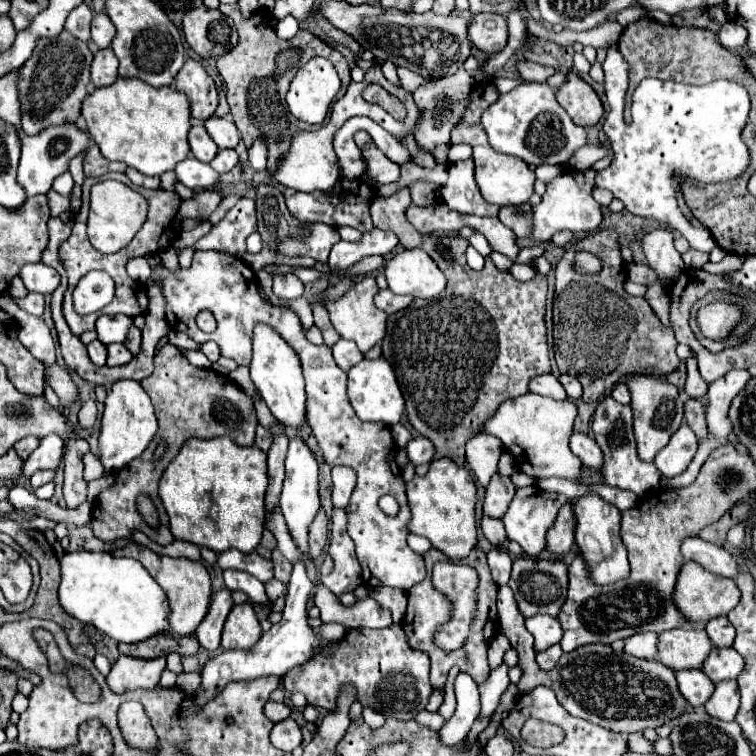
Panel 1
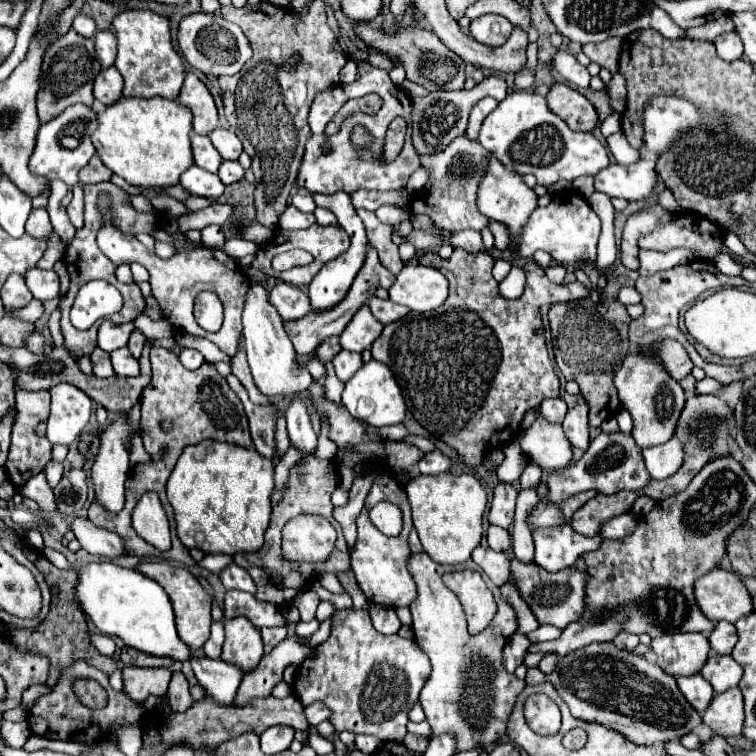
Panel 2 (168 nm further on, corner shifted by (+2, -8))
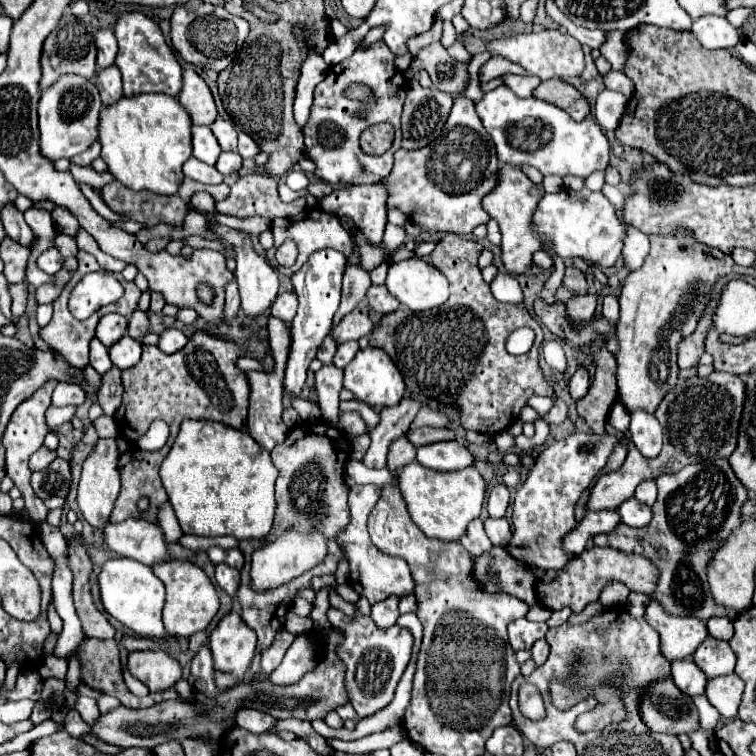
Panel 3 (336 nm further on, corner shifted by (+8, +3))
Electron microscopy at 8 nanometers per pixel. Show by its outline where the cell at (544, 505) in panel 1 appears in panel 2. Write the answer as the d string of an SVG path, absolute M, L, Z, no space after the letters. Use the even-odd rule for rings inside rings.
M567 521L557 527L533 527L531 535L535 543L533 561L547 571L571 567L583 555L583 551L593 551L601 543L597 535L583 537L575 533Z

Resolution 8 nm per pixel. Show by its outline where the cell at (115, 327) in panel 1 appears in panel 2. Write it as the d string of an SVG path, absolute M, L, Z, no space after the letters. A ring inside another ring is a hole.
M103 321L101 327L99 327L99 347L107 353L121 349L121 347L127 345L131 331L133 331L133 323L113 325L109 321Z

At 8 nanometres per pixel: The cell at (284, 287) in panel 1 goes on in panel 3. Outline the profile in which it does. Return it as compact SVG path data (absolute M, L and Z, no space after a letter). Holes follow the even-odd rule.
M293 292L277 296L277 300L271 306L271 314L277 316L277 318L281 318L283 322L293 320L295 312L297 312L297 296L293 296Z

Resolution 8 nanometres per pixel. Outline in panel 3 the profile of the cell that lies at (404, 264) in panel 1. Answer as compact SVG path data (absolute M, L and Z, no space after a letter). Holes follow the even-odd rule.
M417 258L391 264L385 286L413 312L439 308L449 298L447 278L437 268Z

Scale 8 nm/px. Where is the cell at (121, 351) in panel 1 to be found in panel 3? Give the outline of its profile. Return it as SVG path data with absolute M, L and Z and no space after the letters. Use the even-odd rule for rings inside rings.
M125 334L117 344L113 344L113 346L109 348L113 364L115 364L117 368L121 368L121 370L127 370L129 366L137 364L139 358L141 358L141 346L143 346L143 344L141 344L139 340L133 340L131 336Z

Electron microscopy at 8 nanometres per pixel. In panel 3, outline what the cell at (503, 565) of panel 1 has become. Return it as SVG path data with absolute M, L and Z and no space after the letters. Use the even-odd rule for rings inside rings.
M475 518L475 520L467 526L467 530L465 530L465 534L461 536L459 542L463 544L463 548L465 548L471 556L485 554L485 552L489 552L489 546L493 546L491 540L487 538L485 530L483 530L481 518Z

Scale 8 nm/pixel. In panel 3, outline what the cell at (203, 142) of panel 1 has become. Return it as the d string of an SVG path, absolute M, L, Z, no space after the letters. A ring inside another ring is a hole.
M193 126L193 156L205 164L215 164L221 146L209 126Z

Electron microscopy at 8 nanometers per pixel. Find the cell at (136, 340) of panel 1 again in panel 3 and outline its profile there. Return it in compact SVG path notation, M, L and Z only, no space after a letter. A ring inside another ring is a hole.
M135 310L131 320L129 320L127 334L131 338L143 338L147 332L149 332L149 314L143 310Z

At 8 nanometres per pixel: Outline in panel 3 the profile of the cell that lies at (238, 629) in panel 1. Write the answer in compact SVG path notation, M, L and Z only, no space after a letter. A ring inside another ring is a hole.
M229 612L209 636L209 650L213 654L215 670L235 674L243 680L255 656L255 644L255 632L241 620L241 616L237 616L237 612Z

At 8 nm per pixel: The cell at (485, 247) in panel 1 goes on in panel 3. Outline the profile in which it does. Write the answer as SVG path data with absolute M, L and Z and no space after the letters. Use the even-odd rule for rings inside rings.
M563 188L557 194L545 194L537 206L533 222L543 244L551 240L555 244L555 252L563 260L579 256L599 266L613 266L617 262L627 236L625 226L615 214L615 206L603 196L603 192L591 192L587 188L577 192Z

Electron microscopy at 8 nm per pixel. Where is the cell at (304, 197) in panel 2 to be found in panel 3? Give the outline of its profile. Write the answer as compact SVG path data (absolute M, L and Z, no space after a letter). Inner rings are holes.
M317 180L317 182L309 184L307 190L309 190L315 198L323 198L323 196L327 196L327 194L333 192L333 186L331 186L331 184L325 184L323 180Z

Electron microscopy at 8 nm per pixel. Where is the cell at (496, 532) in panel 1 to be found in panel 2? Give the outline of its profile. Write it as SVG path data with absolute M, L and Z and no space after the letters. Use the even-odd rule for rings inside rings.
M491 525L487 529L487 543L493 551L507 551L511 547L511 535L507 529Z

